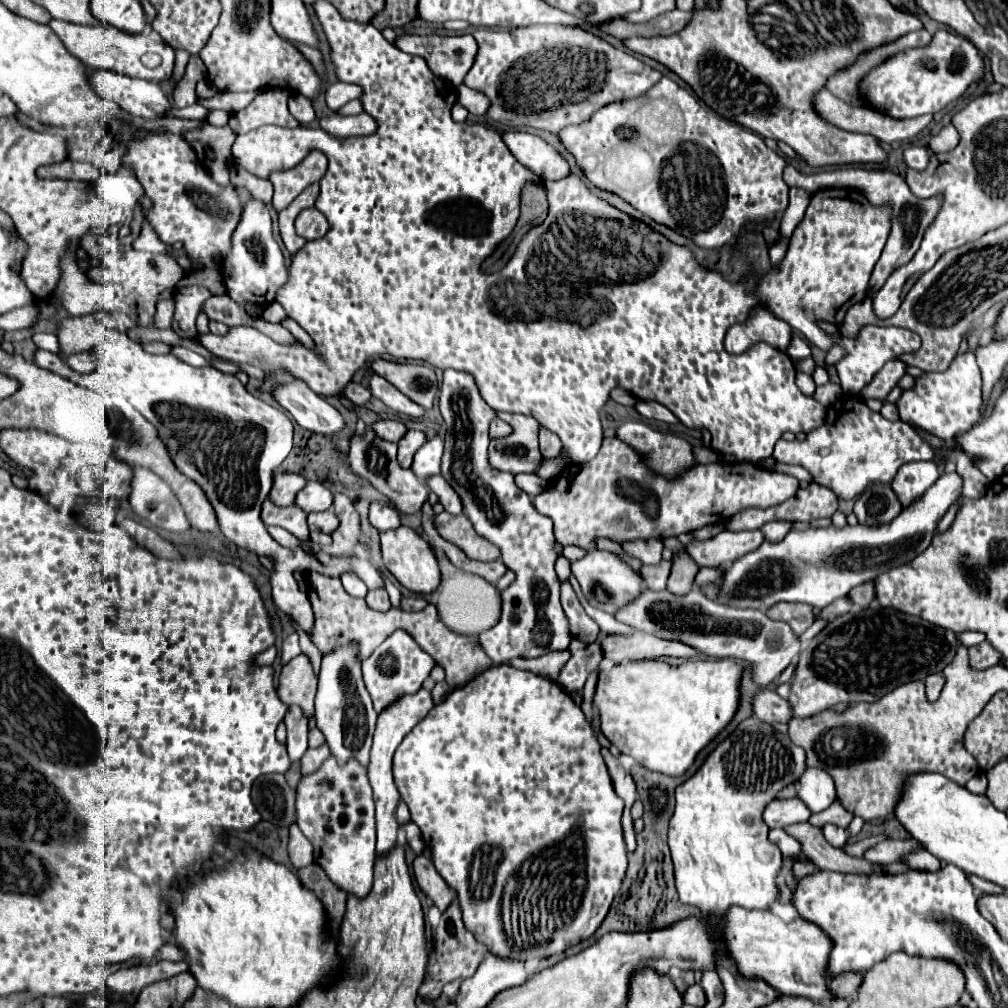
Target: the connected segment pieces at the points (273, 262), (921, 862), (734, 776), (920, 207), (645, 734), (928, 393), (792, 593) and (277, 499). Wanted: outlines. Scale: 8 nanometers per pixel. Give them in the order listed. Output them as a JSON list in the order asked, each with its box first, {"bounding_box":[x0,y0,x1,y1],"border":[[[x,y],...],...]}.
[{"bounding_box":[222,199,288,305],"border":[[[250,199],[244,203],[240,223],[236,227],[236,233],[232,233],[232,247],[222,261],[222,275],[228,295],[240,305],[244,301],[252,301],[256,305],[270,303],[274,301],[278,287],[286,283],[288,273],[284,267],[284,257],[272,237],[272,219],[264,201]]]},{"bounding_box":[906,849,940,871],"border":[[[920,849],[912,855],[906,857],[906,863],[912,867],[912,869],[920,869],[920,871],[938,871],[940,869],[940,861],[928,853],[926,849]]]},{"bounding_box":[668,717,806,937],"border":[[[750,717],[722,741],[688,781],[676,787],[676,809],[670,819],[668,845],[672,851],[676,889],[684,905],[700,909],[704,919],[716,919],[712,925],[712,937],[722,937],[722,919],[730,907],[738,905],[744,909],[770,909],[770,903],[778,901],[776,877],[782,869],[782,853],[768,841],[768,825],[762,819],[764,807],[778,797],[778,793],[796,783],[806,771],[804,749],[794,745],[788,735],[778,733],[772,725]]]},{"bounding_box":[784,163,942,291],"border":[[[788,163],[784,169],[784,181],[788,187],[800,187],[800,189],[810,191],[810,193],[816,193],[820,189],[828,189],[828,187],[852,187],[852,189],[858,189],[864,197],[868,197],[868,201],[874,205],[882,205],[882,203],[892,201],[892,205],[894,205],[892,231],[890,231],[890,237],[886,241],[886,247],[884,247],[876,267],[874,267],[874,273],[870,279],[870,291],[878,291],[894,269],[898,269],[900,265],[906,265],[914,257],[916,245],[920,245],[920,239],[916,235],[924,235],[926,227],[930,227],[932,221],[936,219],[936,215],[940,213],[940,203],[942,203],[940,195],[934,195],[932,199],[918,199],[916,195],[912,195],[906,181],[900,175],[890,173],[890,171],[838,169],[838,171],[820,171],[820,173],[812,173],[812,175],[802,175],[800,171],[796,171]]]},{"bounding_box":[596,659,744,777],"border":[[[642,659],[618,663],[610,671],[598,673],[596,707],[600,715],[600,729],[606,739],[622,753],[634,757],[640,765],[672,777],[684,775],[696,761],[698,753],[708,747],[734,719],[740,707],[740,681],[744,667],[734,659],[718,661],[684,661],[678,667],[664,659]]]},{"bounding_box":[896,353,982,441],"border":[[[964,353],[956,357],[944,373],[926,373],[916,379],[916,385],[912,389],[902,393],[902,397],[896,403],[900,419],[914,427],[926,429],[944,441],[950,441],[978,423],[982,405],[980,387],[982,383],[976,357],[974,353]]]},{"bounding_box":[718,471,962,611],"border":[[[956,471],[944,473],[926,495],[902,509],[902,513],[888,525],[846,525],[842,529],[810,527],[806,531],[790,531],[778,543],[764,541],[760,549],[724,565],[724,585],[718,603],[768,611],[778,601],[800,601],[824,609],[832,601],[848,595],[856,585],[872,581],[920,555],[936,535],[938,519],[962,495],[962,489]]]},{"bounding_box":[270,471,306,507],"border":[[[276,471],[274,475],[274,485],[270,491],[270,499],[276,505],[288,507],[296,501],[296,491],[300,491],[302,487],[306,487],[306,479],[302,475],[296,473],[284,473],[284,471]]]}]

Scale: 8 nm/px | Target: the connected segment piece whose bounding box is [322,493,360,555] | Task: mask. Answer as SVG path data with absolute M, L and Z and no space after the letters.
M344 493L334 495L334 513L340 519L340 527L332 533L334 543L322 547L328 555L354 555L354 547L360 543L360 517L354 509L354 503Z

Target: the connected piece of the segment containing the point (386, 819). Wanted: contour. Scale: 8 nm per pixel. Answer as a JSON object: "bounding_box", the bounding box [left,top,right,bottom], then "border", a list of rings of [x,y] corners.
{"bounding_box":[368,687,434,855],"border":[[[422,687],[418,693],[402,695],[400,699],[396,699],[396,703],[392,707],[386,707],[378,715],[378,723],[376,723],[376,731],[374,731],[374,745],[372,745],[372,751],[370,751],[370,765],[368,765],[368,779],[370,779],[372,791],[374,791],[374,803],[376,803],[376,835],[378,835],[376,851],[378,851],[378,855],[388,853],[398,841],[396,807],[400,803],[400,793],[396,791],[396,783],[392,779],[392,757],[394,757],[394,751],[400,745],[400,741],[404,739],[404,735],[420,719],[424,719],[432,707],[434,707],[432,695],[430,695],[430,691],[426,687]]]}

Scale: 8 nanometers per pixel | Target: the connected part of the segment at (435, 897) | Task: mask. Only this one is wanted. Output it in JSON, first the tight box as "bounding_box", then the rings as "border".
{"bounding_box":[412,855,456,911],"border":[[[418,855],[412,869],[420,889],[434,901],[440,911],[444,911],[456,899],[456,893],[452,893],[452,889],[444,883],[436,867],[432,867],[432,859],[428,855]]]}

